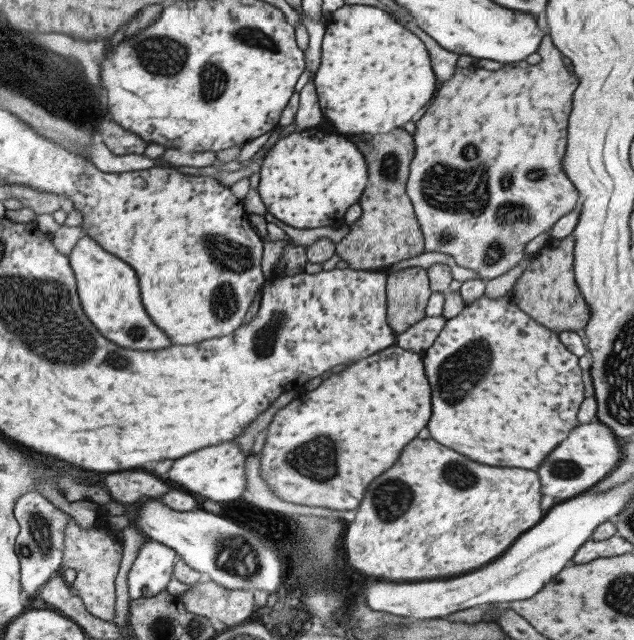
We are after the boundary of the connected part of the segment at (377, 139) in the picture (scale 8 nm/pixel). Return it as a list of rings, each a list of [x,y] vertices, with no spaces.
[[[397,128],[397,130],[393,130],[393,132],[383,133],[383,134],[373,134],[371,136],[363,135],[346,135],[348,139],[351,139],[356,145],[357,148],[363,153],[365,160],[367,161],[368,166],[368,183],[366,189],[364,190],[365,194],[359,199],[359,204],[361,204],[362,215],[359,217],[357,222],[351,224],[350,231],[347,233],[347,236],[344,237],[339,243],[336,244],[336,253],[348,263],[349,268],[353,270],[365,270],[365,271],[373,271],[379,270],[380,268],[385,268],[387,265],[391,267],[395,262],[399,262],[400,260],[405,260],[406,258],[413,258],[414,256],[419,256],[424,253],[424,236],[421,230],[421,225],[417,220],[416,213],[414,212],[414,206],[410,201],[410,196],[407,194],[406,186],[407,181],[410,175],[409,165],[415,156],[415,139],[412,134],[409,132],[405,132],[405,130],[401,130],[401,128]]]

